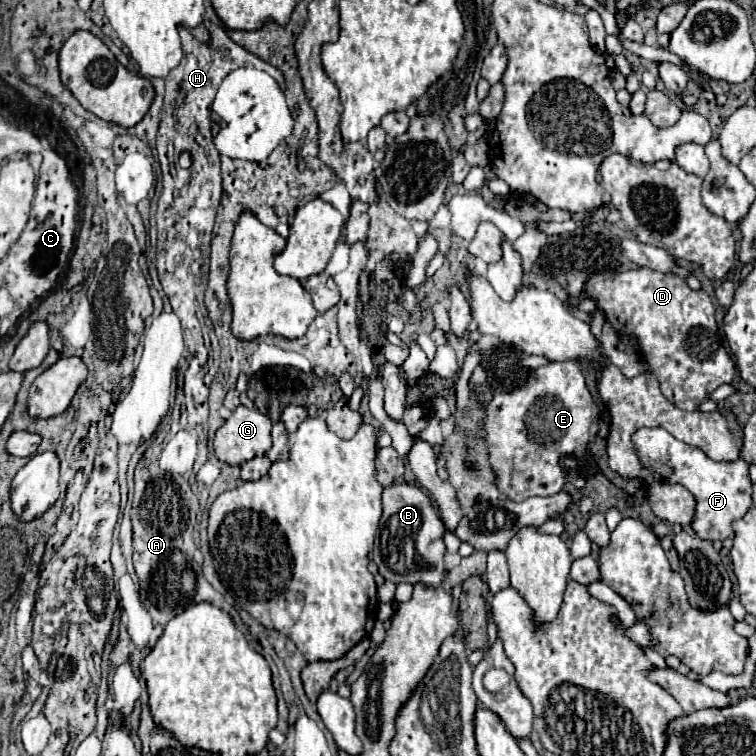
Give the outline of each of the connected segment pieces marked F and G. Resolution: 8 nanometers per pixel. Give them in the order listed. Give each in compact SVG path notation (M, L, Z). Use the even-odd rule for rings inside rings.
M642 428L632 436L632 442L642 464L652 468L654 476L664 476L670 482L678 482L696 496L696 518L692 528L700 538L712 542L734 536L734 520L740 520L752 506L752 484L748 464L744 460L714 462L702 450L676 440L664 428Z
M238 406L216 432L214 450L218 460L234 466L264 456L272 446L270 428L272 422L266 414L256 408Z

